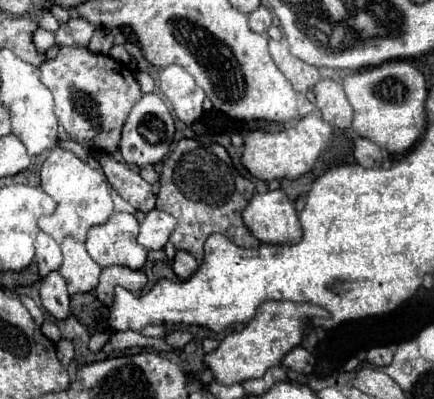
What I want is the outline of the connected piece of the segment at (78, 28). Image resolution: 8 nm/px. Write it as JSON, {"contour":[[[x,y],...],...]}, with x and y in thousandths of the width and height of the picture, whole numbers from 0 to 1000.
{"contour":[[[189,43],[161,48],[152,63],[138,63],[129,78],[129,113],[157,113],[157,118],[198,118],[221,83],[221,68],[203,58]]]}

